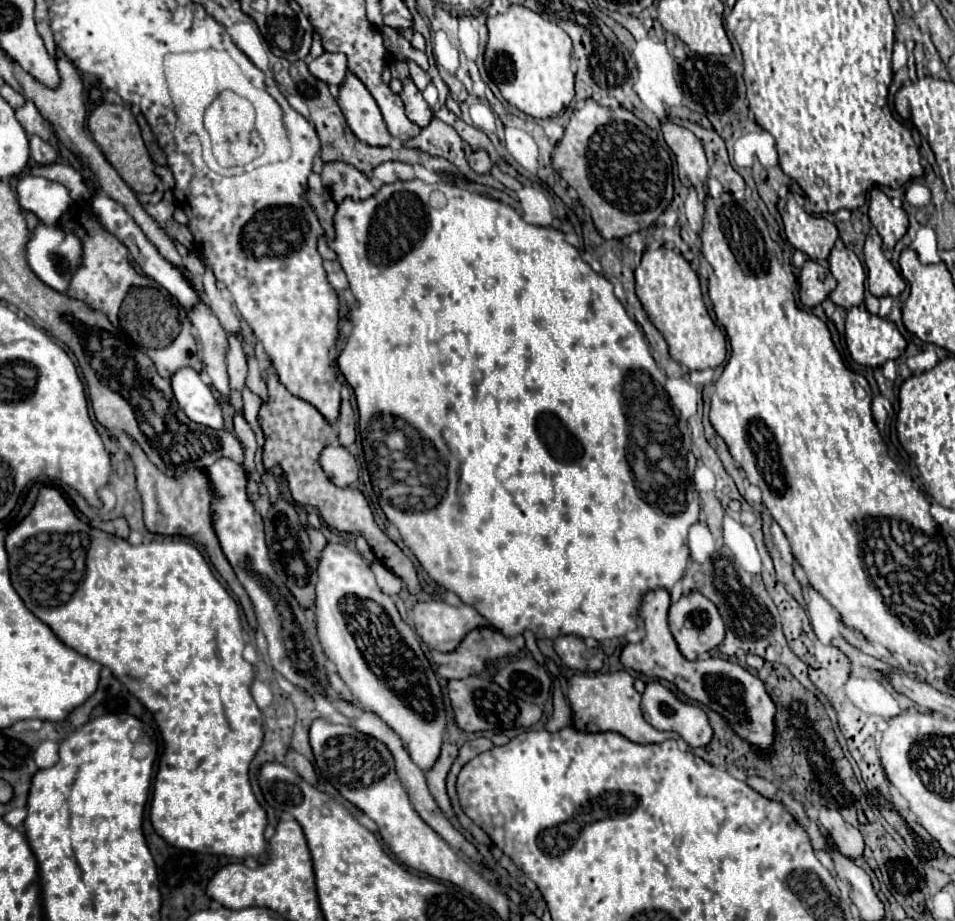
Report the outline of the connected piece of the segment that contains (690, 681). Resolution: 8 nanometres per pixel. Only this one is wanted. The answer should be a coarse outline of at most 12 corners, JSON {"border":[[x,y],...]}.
{"border":[[670,595],[644,597],[646,637],[622,665],[674,683],[768,751],[776,707],[764,683],[720,657],[684,659]]}

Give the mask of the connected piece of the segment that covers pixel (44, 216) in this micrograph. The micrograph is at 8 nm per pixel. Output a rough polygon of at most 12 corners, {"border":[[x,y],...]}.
{"border":[[22,177],[20,207],[46,225],[74,205],[62,183]]}

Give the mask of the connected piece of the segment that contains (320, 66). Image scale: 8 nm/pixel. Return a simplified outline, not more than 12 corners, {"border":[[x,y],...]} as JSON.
{"border":[[328,53],[308,63],[314,77],[338,87],[348,69],[344,53]]}

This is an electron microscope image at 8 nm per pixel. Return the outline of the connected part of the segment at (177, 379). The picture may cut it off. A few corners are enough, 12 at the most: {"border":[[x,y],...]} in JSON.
{"border":[[194,369],[172,377],[178,407],[190,421],[224,429],[220,405]]}

